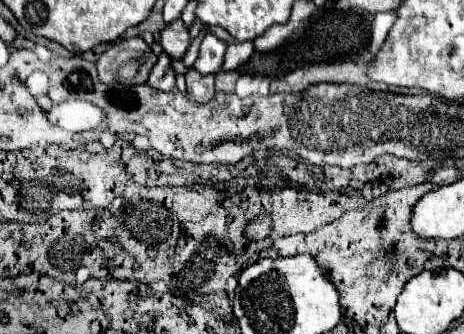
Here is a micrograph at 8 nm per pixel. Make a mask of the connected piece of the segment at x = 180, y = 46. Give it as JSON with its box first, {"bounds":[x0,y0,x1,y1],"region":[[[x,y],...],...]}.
{"bounds":[160,20,190,60],"region":[[[174,20],[172,24],[168,24],[162,32],[160,32],[160,44],[164,48],[164,52],[176,60],[180,60],[184,56],[184,52],[190,46],[190,36],[186,26],[182,24],[182,20]]]}

